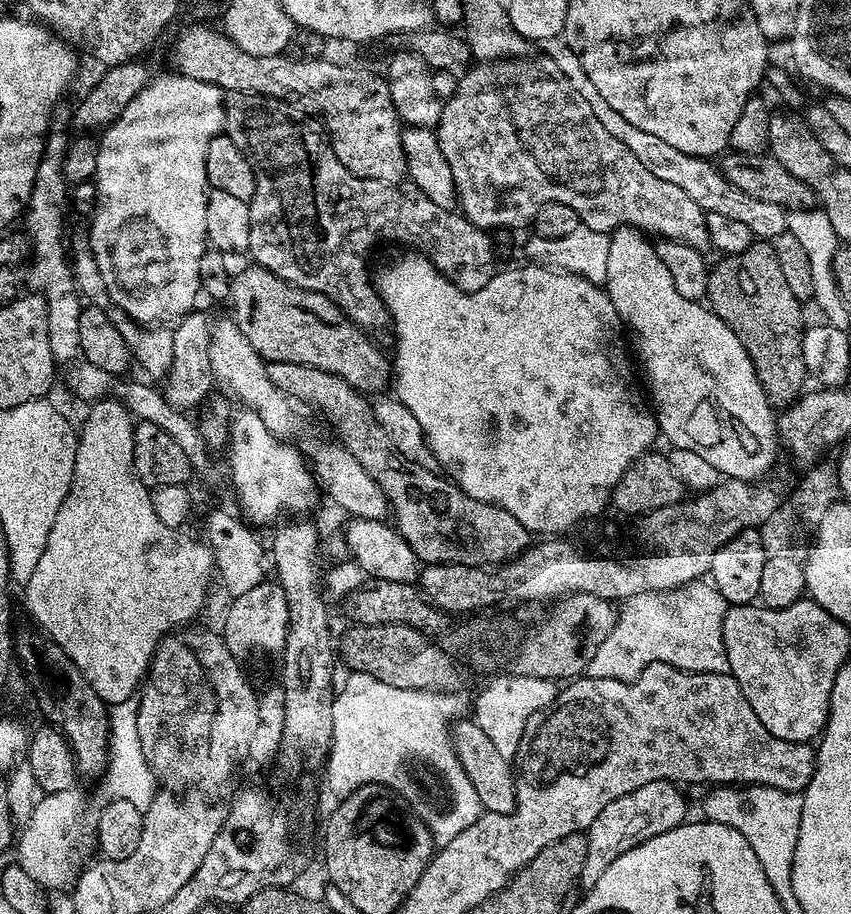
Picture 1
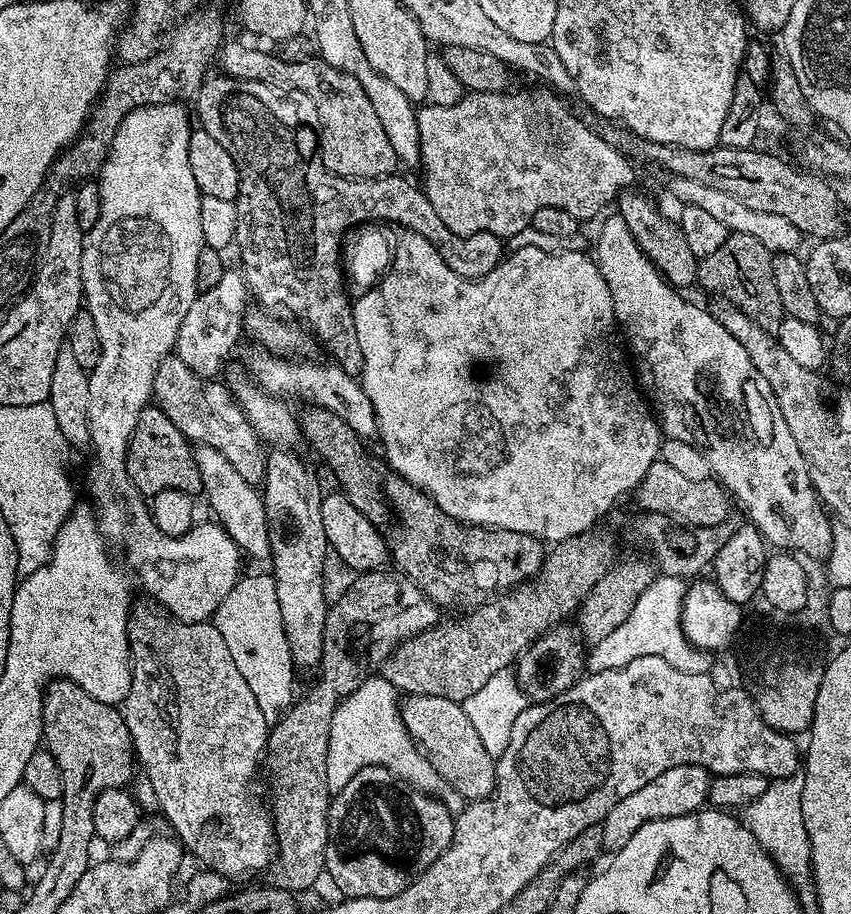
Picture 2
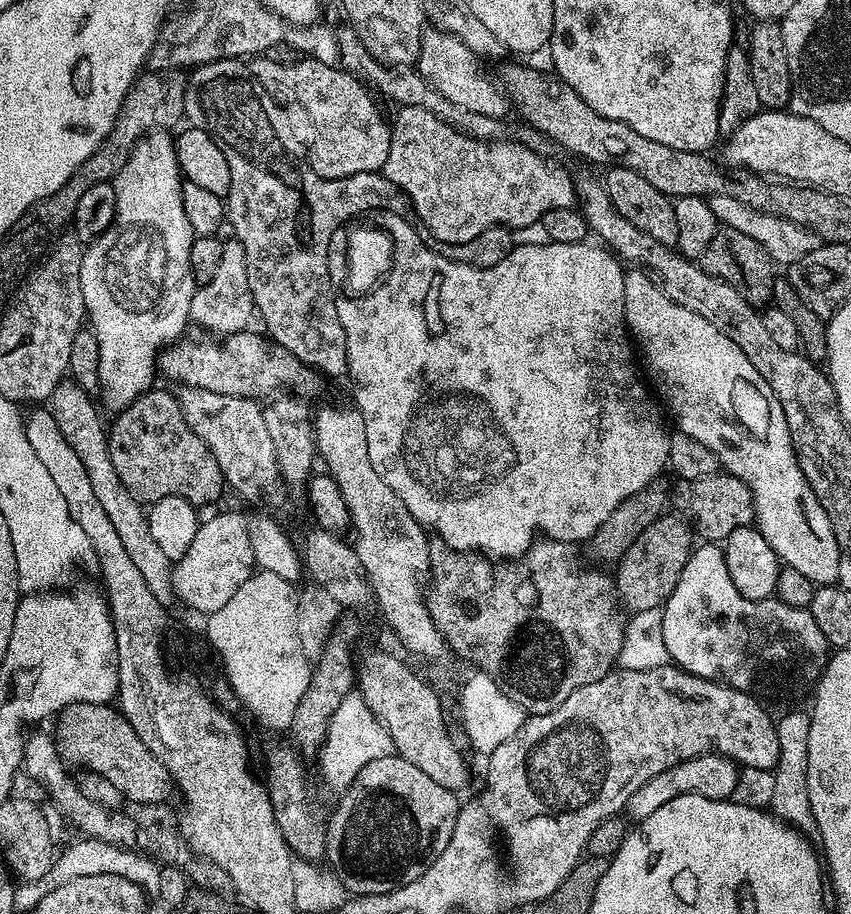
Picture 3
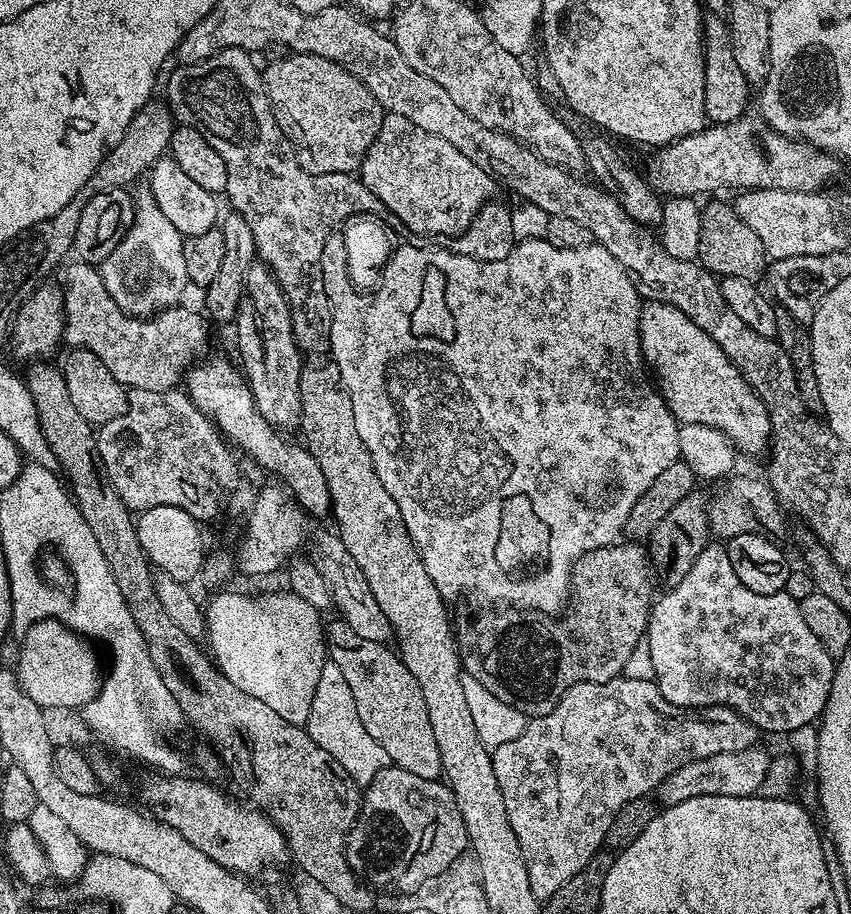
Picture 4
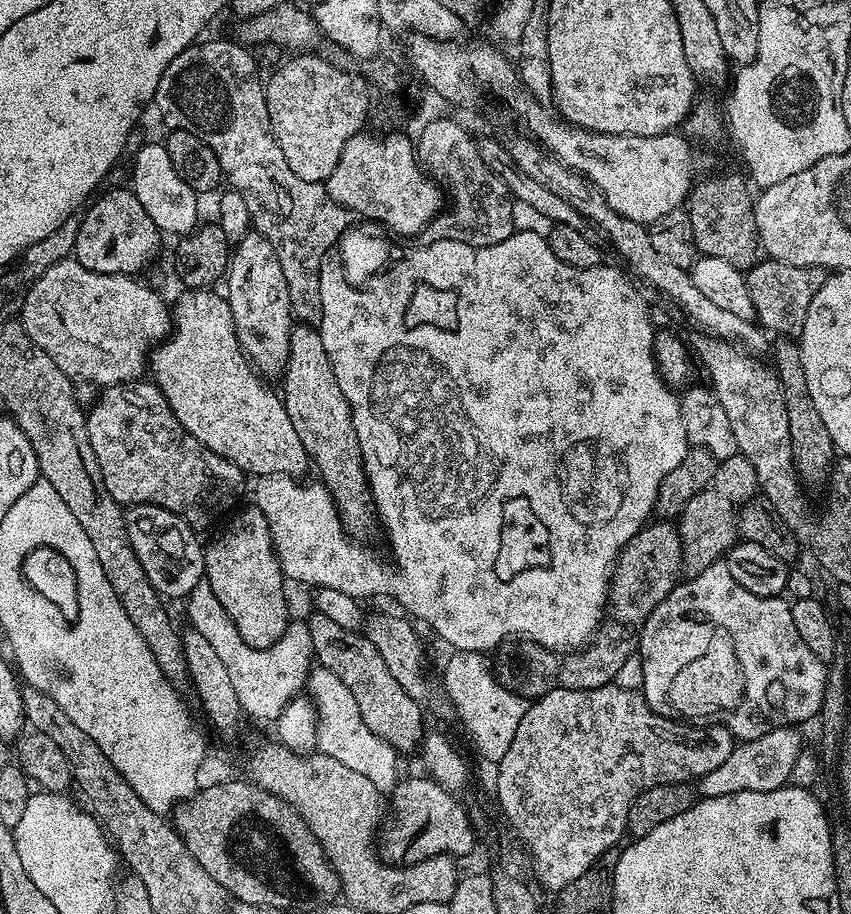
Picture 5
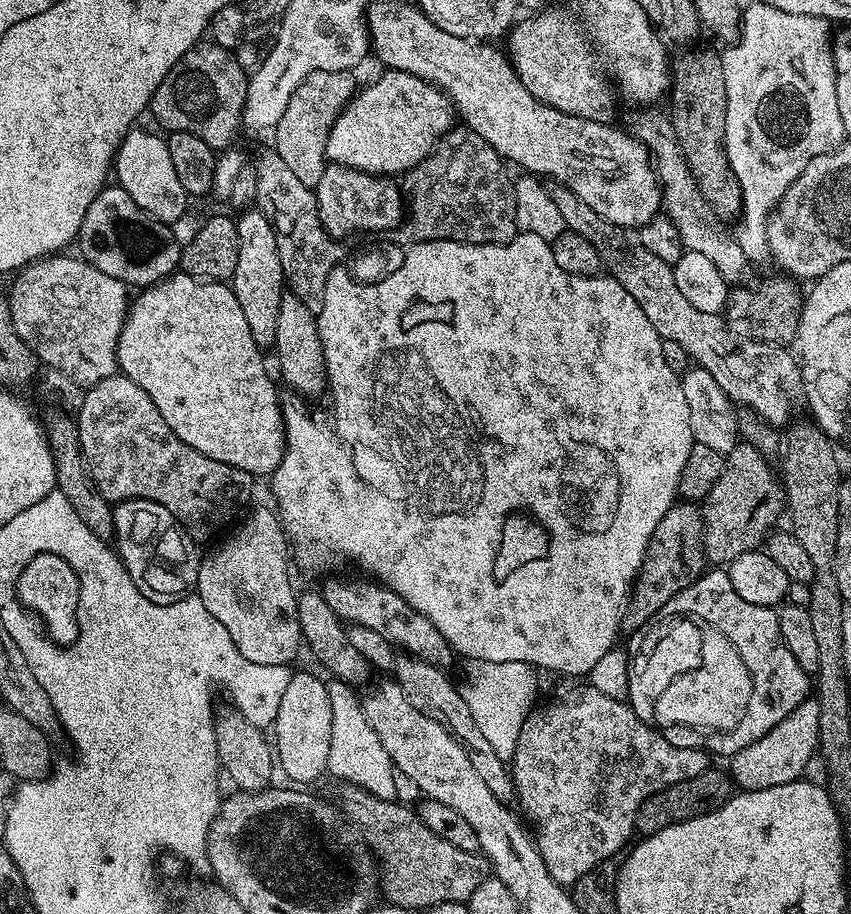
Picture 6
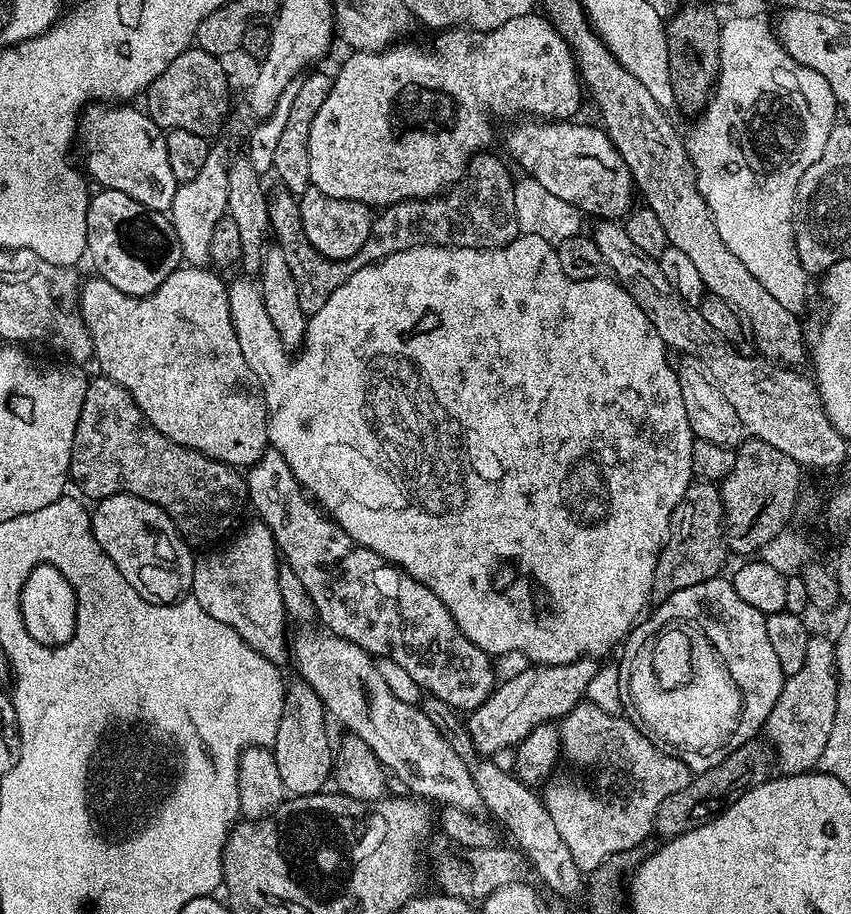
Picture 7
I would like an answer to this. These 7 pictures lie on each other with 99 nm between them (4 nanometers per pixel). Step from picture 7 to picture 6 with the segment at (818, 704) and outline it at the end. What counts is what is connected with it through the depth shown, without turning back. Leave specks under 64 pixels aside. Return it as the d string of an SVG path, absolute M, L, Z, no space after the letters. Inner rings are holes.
M809 698L803 700L789 716L782 718L782 722L778 722L764 737L732 754L730 775L735 787L745 792L766 790L770 786L786 786L786 782L803 777L806 762L817 755L819 747L818 702L815 698Z

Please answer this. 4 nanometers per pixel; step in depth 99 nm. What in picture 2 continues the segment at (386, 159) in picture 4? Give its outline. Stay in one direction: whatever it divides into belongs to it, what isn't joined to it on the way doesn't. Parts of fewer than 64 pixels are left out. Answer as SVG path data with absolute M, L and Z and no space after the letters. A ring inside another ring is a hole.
M536 86L533 92L468 92L454 106L437 108L424 106L417 111L418 134L421 136L421 156L419 167L424 170L422 187L424 193L430 198L430 206L438 213L438 218L446 222L446 226L456 236L469 236L470 234L482 234L489 232L501 238L507 238L526 230L538 214L538 210L546 210L546 206L554 206L558 210L566 210L566 214L574 214L574 218L581 222L592 220L608 203L610 205L617 199L622 190L631 189L636 180L636 172L632 169L633 161L621 149L615 148L610 142L606 142L599 131L595 132L584 120L579 120L555 91L544 86Z

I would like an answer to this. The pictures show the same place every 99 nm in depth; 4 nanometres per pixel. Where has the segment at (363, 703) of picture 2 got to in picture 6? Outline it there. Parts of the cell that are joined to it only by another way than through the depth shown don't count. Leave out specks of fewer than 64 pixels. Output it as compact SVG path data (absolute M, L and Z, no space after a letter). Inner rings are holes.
M331 681L328 685L332 723L330 725L330 746L327 771L347 785L366 789L379 800L393 801L398 781L392 759L382 746L373 728L366 722L361 701L350 694L345 681Z

